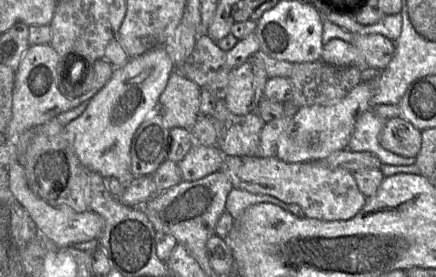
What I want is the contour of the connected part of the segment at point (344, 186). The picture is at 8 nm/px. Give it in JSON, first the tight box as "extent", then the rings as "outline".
{"extent":[220,156,367,221],"outline":[[[225,156],[220,171],[229,177],[234,189],[237,188],[237,174],[244,174],[245,178],[251,177],[251,182],[259,182],[263,188],[260,194],[273,196],[287,204],[296,204],[303,209],[306,217],[321,221],[349,220],[360,212],[367,199],[358,188],[353,172],[329,167],[322,160],[289,164],[276,157]]]}

